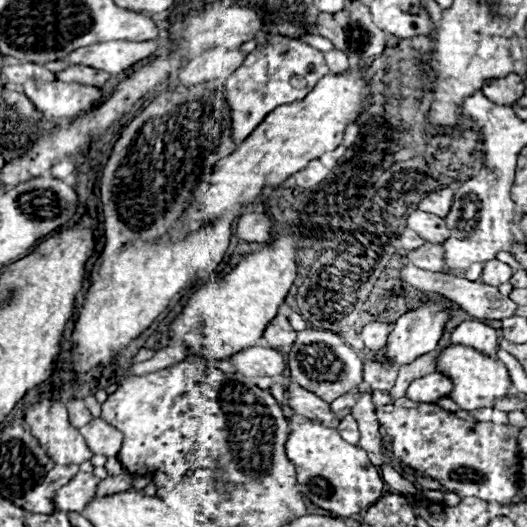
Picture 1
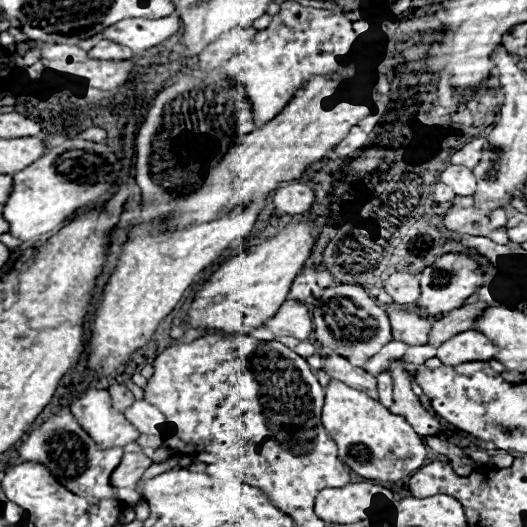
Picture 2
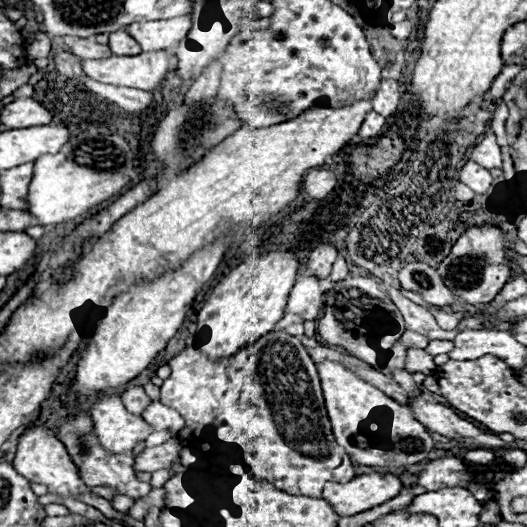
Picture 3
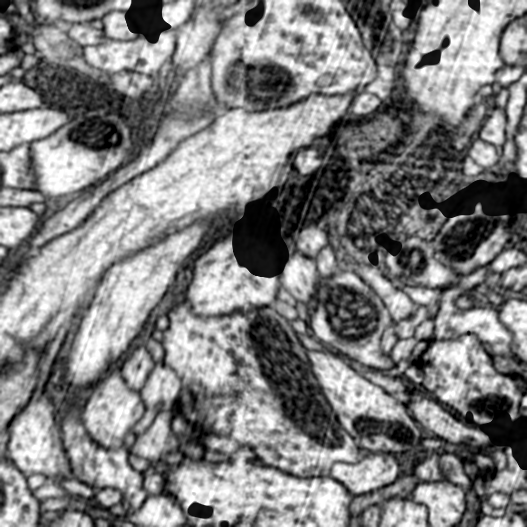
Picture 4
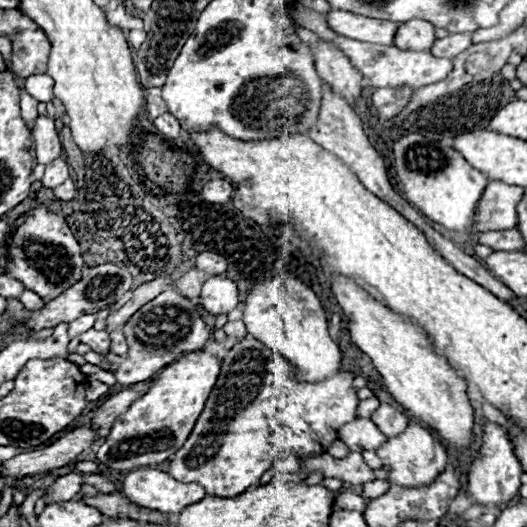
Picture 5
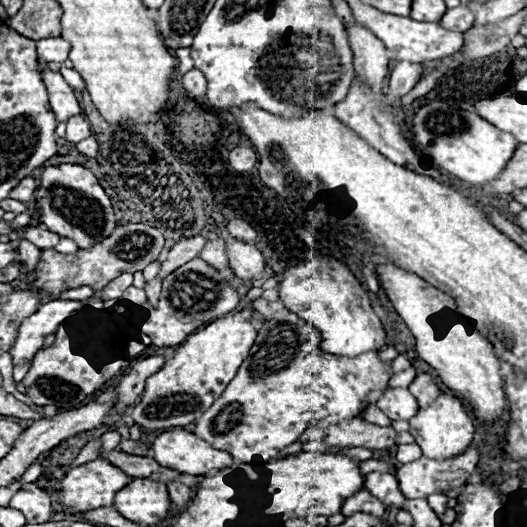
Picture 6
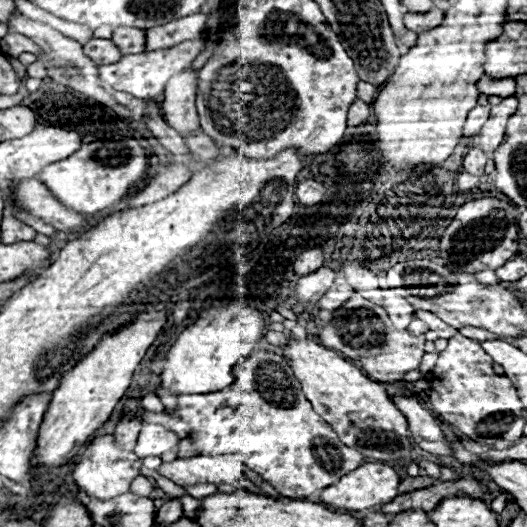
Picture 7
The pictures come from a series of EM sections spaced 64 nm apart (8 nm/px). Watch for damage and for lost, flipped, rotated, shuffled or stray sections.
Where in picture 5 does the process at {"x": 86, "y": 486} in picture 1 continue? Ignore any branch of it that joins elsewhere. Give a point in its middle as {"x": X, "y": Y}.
{"x": 351, "y": 470}

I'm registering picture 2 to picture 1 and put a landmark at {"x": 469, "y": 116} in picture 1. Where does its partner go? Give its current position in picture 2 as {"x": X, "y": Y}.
{"x": 491, "y": 66}

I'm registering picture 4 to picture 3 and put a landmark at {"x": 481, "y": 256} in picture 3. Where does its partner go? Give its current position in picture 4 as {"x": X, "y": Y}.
{"x": 477, "y": 228}

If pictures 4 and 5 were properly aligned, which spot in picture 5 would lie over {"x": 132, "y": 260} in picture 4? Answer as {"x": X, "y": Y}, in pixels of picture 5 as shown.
{"x": 397, "y": 309}

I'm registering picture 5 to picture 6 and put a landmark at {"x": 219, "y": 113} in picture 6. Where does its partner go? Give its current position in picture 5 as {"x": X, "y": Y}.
{"x": 191, "y": 149}

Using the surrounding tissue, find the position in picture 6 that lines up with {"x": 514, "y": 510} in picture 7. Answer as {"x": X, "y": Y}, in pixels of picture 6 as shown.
{"x": 35, "y": 474}

